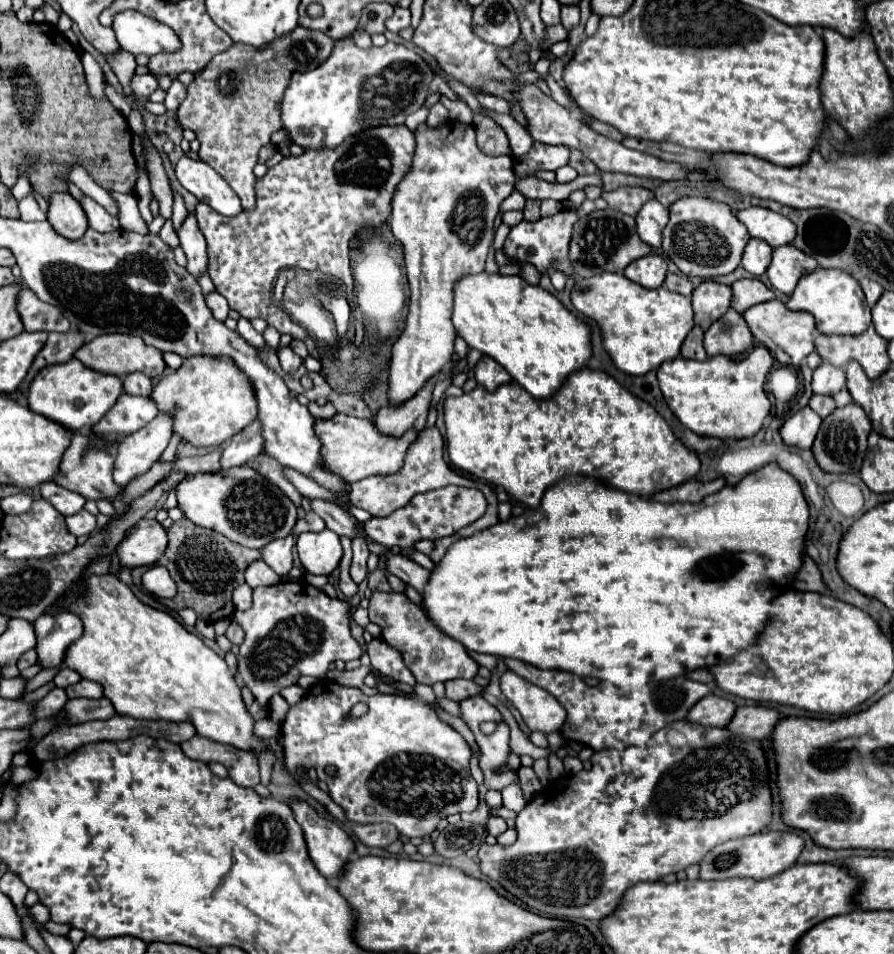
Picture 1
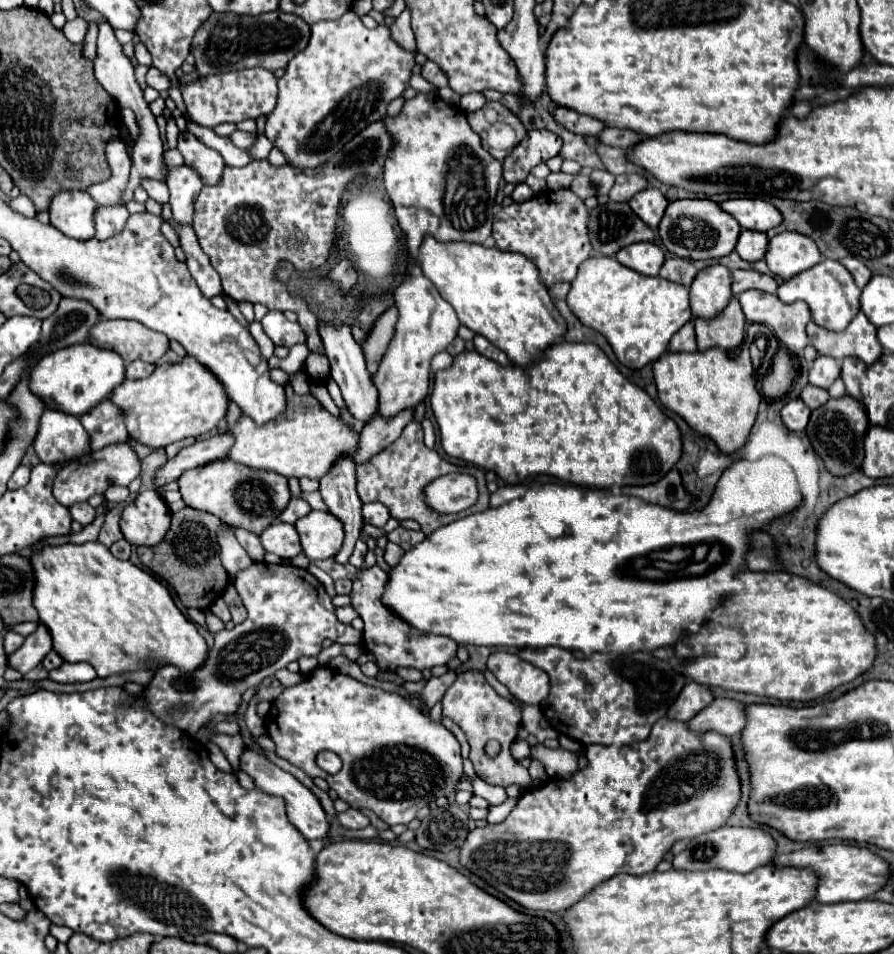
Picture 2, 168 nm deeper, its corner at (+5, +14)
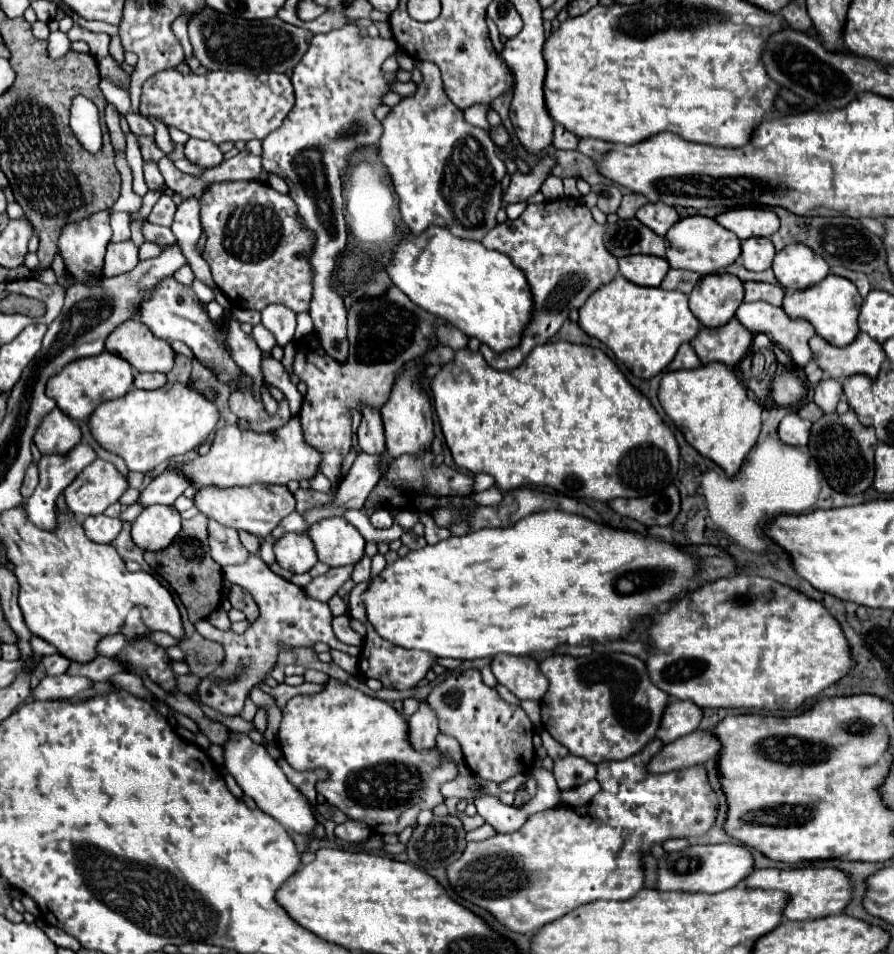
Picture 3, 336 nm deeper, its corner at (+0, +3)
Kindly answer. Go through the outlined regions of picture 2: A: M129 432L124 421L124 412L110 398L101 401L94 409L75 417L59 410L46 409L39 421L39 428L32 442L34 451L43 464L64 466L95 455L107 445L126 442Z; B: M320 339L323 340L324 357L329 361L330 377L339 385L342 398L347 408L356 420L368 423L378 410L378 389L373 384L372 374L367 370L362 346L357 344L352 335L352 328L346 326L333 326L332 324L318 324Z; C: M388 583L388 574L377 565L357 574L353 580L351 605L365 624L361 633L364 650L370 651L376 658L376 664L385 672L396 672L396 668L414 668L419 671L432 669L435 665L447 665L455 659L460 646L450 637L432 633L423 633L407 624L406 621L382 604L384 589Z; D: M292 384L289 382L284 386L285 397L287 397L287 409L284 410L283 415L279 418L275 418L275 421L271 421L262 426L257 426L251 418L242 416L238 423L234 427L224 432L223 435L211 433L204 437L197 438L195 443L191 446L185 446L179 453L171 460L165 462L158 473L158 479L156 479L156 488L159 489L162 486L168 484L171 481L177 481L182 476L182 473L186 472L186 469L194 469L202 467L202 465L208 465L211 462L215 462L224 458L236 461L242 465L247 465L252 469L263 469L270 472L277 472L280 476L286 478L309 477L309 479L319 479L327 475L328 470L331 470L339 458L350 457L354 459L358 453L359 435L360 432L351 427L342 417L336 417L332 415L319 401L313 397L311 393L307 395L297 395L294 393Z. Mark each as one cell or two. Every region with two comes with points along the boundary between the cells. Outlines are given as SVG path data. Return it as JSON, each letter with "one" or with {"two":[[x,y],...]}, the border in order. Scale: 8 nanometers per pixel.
{"A":{"two":[[80,417],[80,423],[88,434],[90,447],[95,453]]},"B":"one","C":"one","D":{"two":[[228,429],[233,437],[233,444],[226,455],[227,457]]}}

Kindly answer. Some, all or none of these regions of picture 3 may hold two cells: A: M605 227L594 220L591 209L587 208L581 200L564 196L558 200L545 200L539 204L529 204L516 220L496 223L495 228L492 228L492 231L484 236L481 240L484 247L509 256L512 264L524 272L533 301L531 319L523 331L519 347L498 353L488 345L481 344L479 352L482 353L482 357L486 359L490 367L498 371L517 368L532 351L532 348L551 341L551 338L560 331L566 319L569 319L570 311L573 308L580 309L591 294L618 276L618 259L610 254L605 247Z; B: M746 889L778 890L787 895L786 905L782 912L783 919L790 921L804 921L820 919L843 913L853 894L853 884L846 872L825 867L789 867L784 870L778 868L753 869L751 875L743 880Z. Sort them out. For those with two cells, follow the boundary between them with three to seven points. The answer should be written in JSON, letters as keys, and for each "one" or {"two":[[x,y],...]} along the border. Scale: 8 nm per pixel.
{"A":"one","B":"one"}

